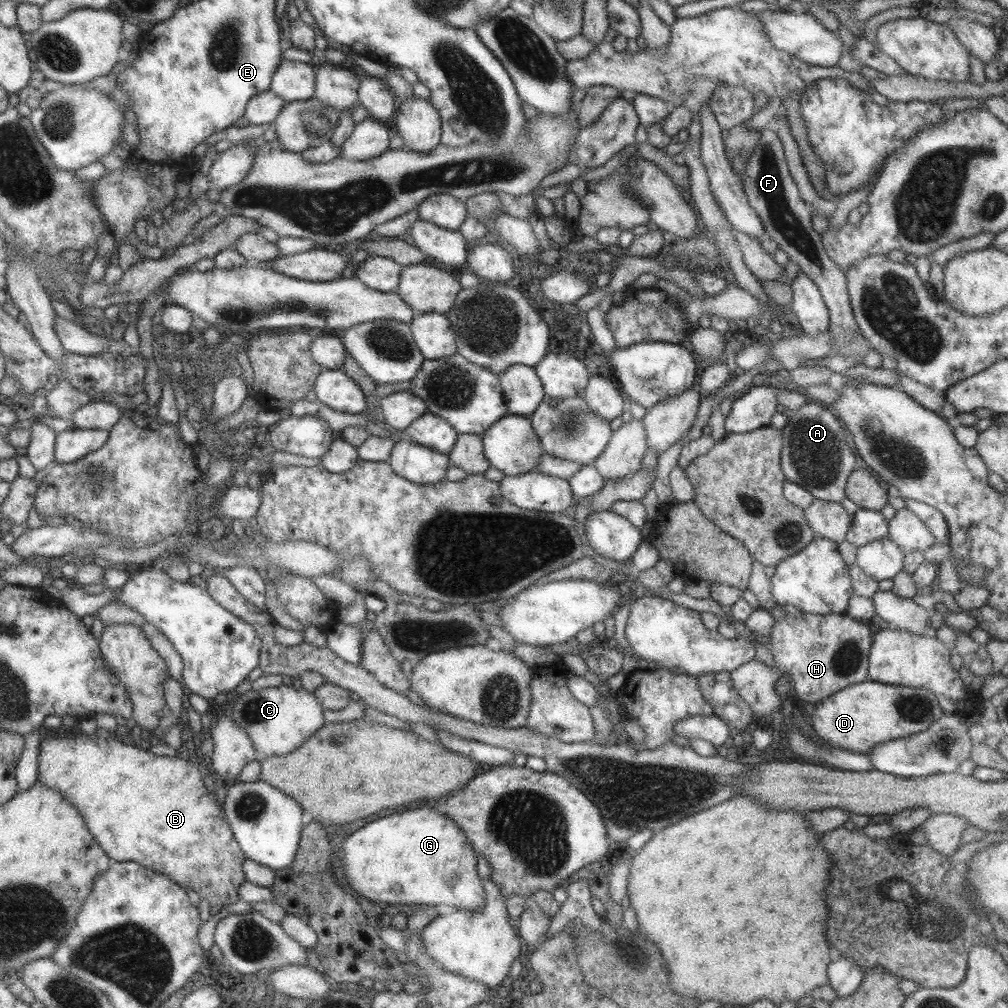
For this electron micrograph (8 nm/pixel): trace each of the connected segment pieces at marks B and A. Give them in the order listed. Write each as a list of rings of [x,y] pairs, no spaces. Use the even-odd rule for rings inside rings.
[[[66,731],[64,736],[45,736],[42,734],[42,736],[39,737],[36,782],[51,789],[57,789],[57,792],[60,792],[64,800],[67,800],[67,802],[81,814],[81,818],[84,820],[85,826],[88,828],[91,836],[112,861],[136,862],[162,875],[167,875],[174,883],[177,883],[184,889],[190,888],[194,890],[199,898],[206,899],[210,906],[217,903],[224,904],[225,906],[230,905],[238,899],[237,887],[241,882],[245,881],[241,863],[243,859],[247,858],[239,848],[238,842],[234,839],[230,826],[225,818],[224,811],[217,805],[213,792],[207,792],[203,785],[202,779],[205,773],[197,760],[192,761],[187,758],[179,758],[176,755],[174,757],[157,756],[149,750],[140,749],[135,743],[131,746],[127,746],[127,744],[117,742],[117,740],[107,740],[107,738],[100,737],[95,733],[87,735],[82,732],[75,736],[75,734]]]
[[[808,400],[797,410],[787,412],[787,423],[781,429],[780,469],[786,481],[798,484],[815,499],[839,503],[846,497],[844,488],[849,473],[855,468],[855,454],[845,443],[842,422],[832,410]]]

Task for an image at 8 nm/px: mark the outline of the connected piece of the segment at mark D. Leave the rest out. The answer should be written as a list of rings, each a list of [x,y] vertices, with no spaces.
[[[871,680],[851,684],[826,697],[815,704],[815,710],[809,715],[813,732],[829,746],[840,747],[857,754],[867,755],[878,744],[907,735],[913,736],[916,732],[925,730],[929,724],[933,724],[933,720],[941,718],[944,714],[935,695],[927,689],[880,684]]]

